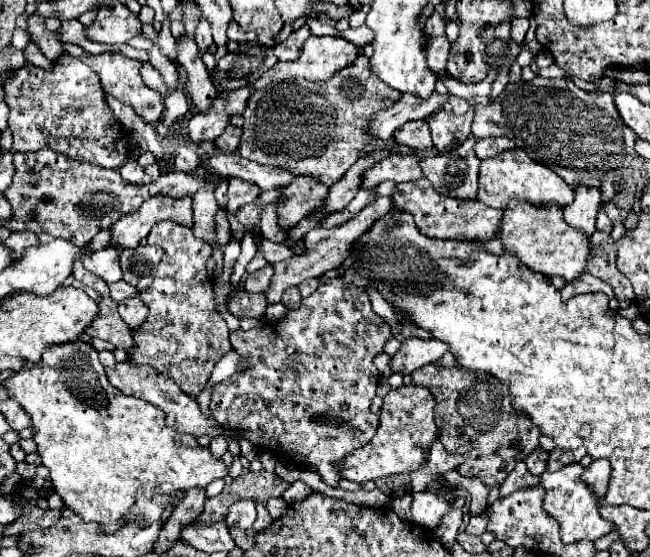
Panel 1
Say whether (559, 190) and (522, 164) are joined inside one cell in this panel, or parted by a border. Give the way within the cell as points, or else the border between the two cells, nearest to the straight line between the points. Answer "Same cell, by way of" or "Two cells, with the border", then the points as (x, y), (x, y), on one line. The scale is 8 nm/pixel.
Same cell, by way of (541, 178)

